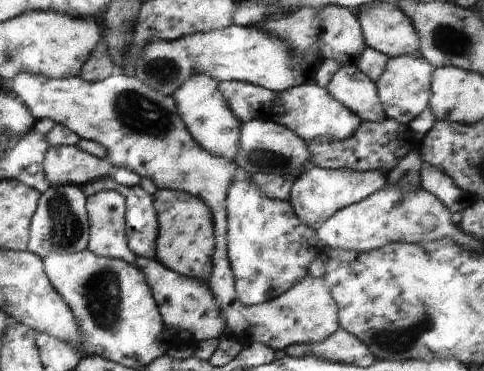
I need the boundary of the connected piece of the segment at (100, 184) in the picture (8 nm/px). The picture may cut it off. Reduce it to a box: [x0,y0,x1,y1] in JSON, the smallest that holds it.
[84,176,160,259]

